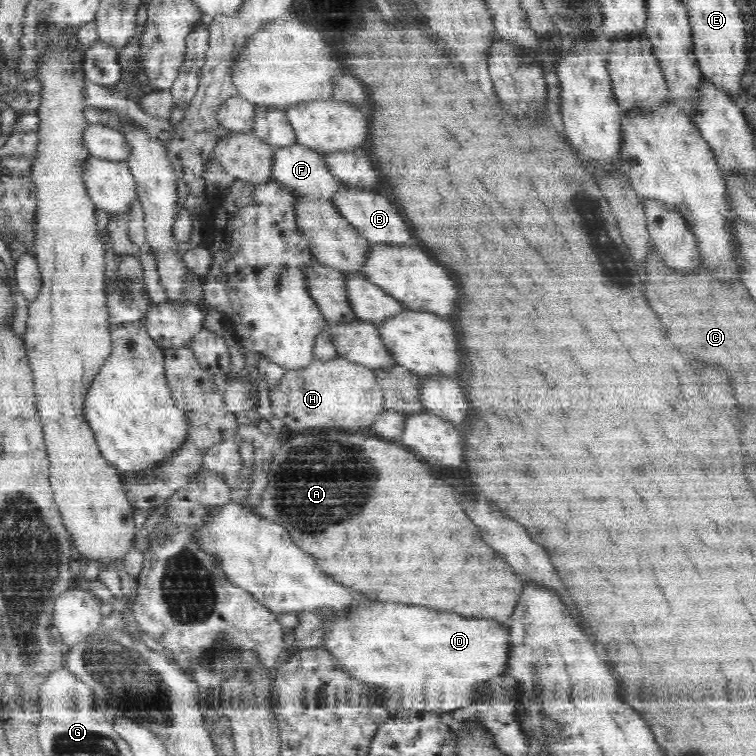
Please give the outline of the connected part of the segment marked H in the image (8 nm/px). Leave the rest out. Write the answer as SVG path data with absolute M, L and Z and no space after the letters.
M336 357L332 360L314 359L301 369L287 369L285 375L281 378L279 385L269 391L269 400L276 418L280 418L291 430L312 430L318 429L324 425L334 424L340 428L350 428L350 424L360 426L369 426L378 415L387 410L384 404L383 392L378 384L377 373L372 368L350 362L347 358Z

